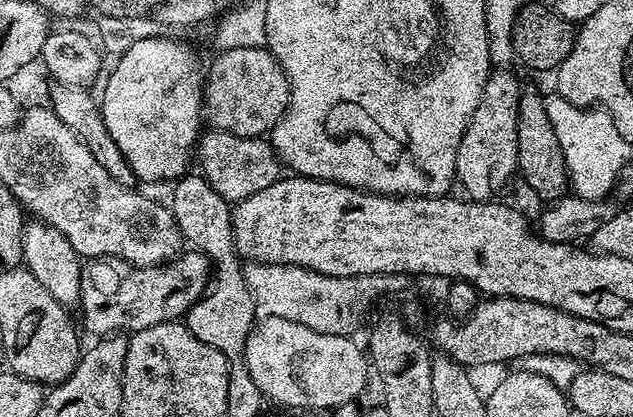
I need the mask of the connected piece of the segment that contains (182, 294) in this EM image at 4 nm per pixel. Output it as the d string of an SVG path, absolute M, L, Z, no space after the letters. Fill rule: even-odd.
M185 250L180 254L173 257L172 260L158 264L156 268L139 268L135 264L129 264L126 260L120 260L114 256L98 256L96 258L90 259L88 263L82 267L81 270L81 299L79 301L79 309L81 308L81 320L80 323L83 325L85 323L85 328L87 331L93 335L93 338L104 338L106 336L111 336L114 334L132 334L138 332L139 330L147 330L151 326L159 326L160 324L171 324L180 321L182 317L185 316L186 312L197 300L205 296L207 289L211 284L211 263L209 258L204 255L204 253L198 250Z

